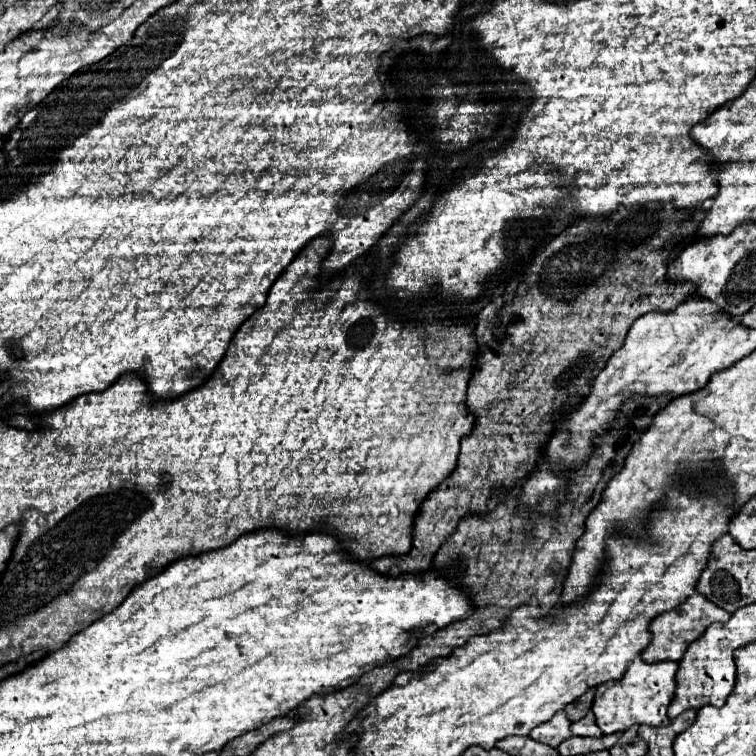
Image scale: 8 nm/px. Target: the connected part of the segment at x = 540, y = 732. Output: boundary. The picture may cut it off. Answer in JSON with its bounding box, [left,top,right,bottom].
[529,711,571,747]

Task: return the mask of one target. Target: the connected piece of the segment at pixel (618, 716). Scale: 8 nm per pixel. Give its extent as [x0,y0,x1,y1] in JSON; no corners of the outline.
[593,655,679,735]

